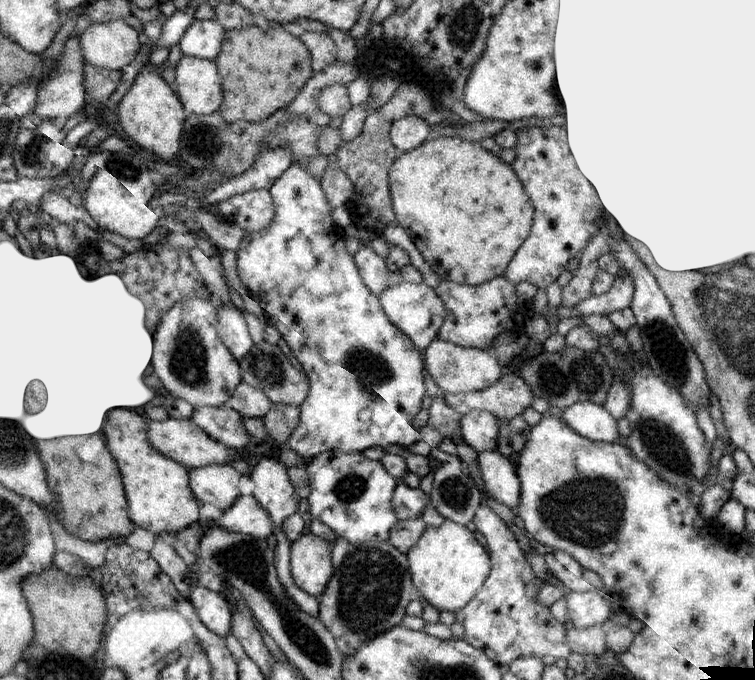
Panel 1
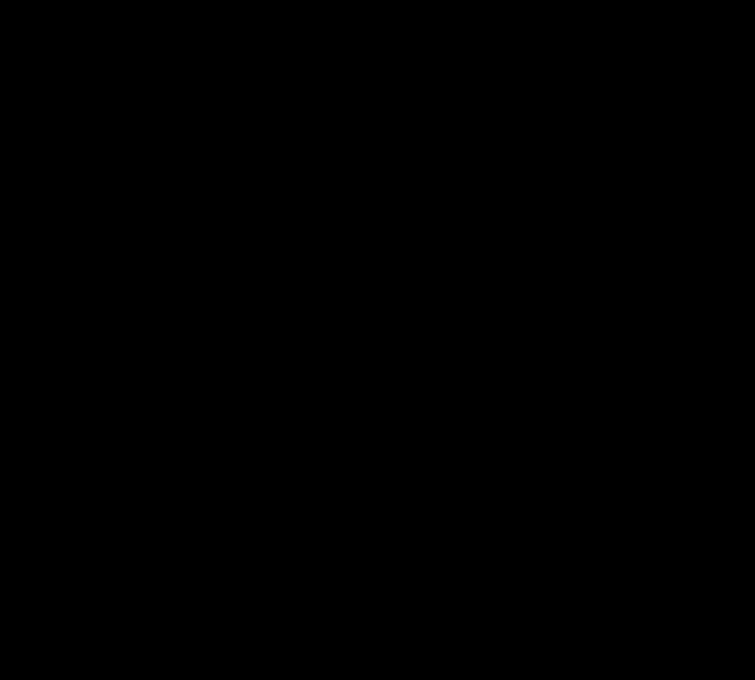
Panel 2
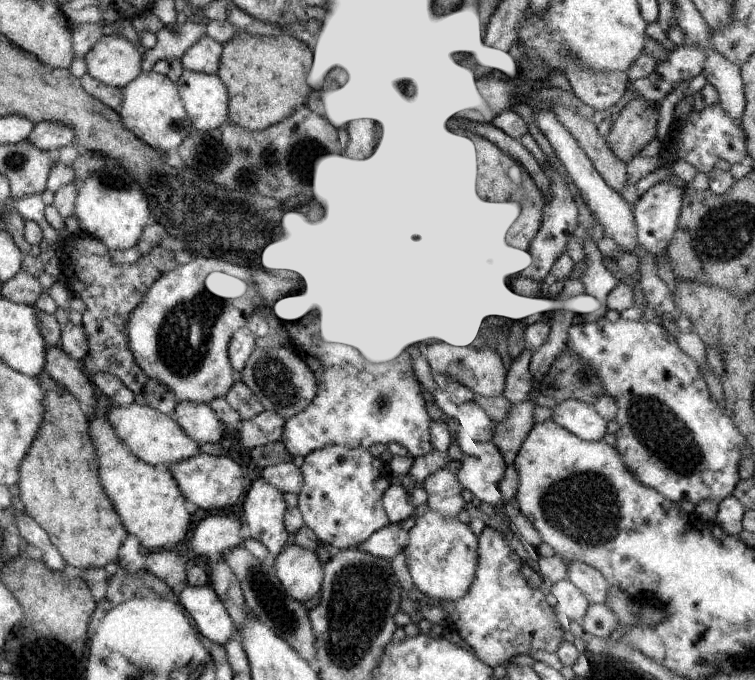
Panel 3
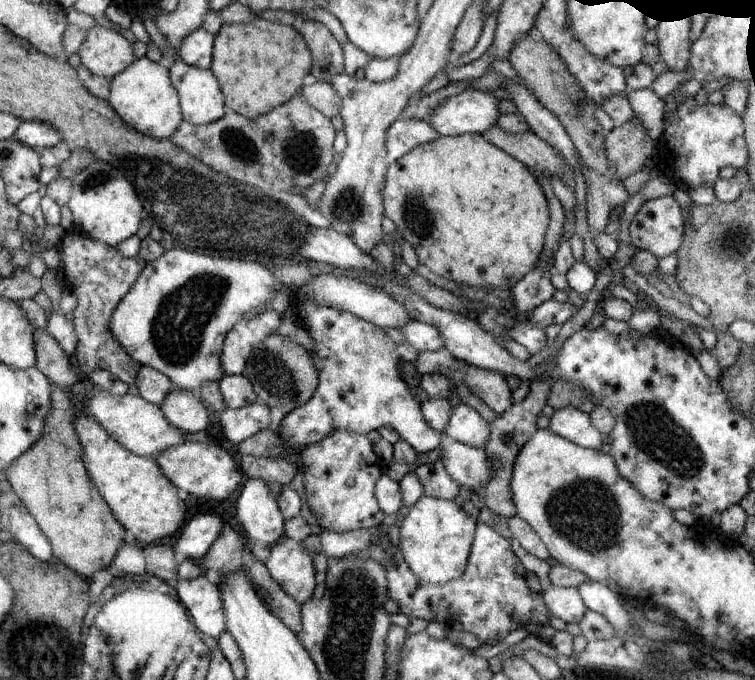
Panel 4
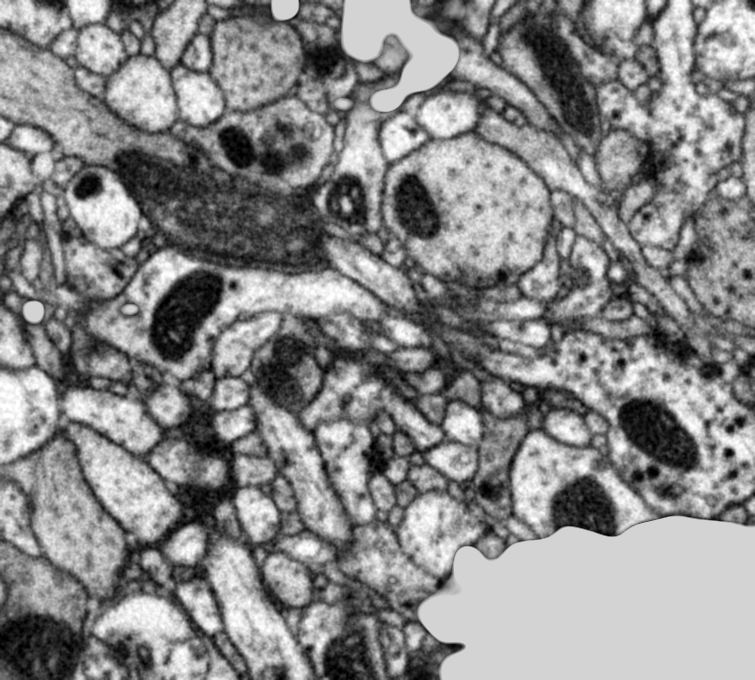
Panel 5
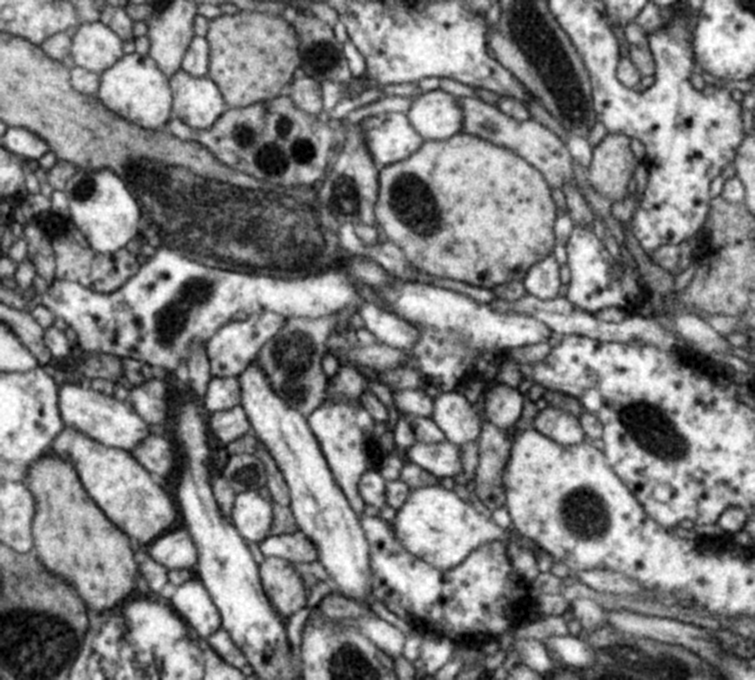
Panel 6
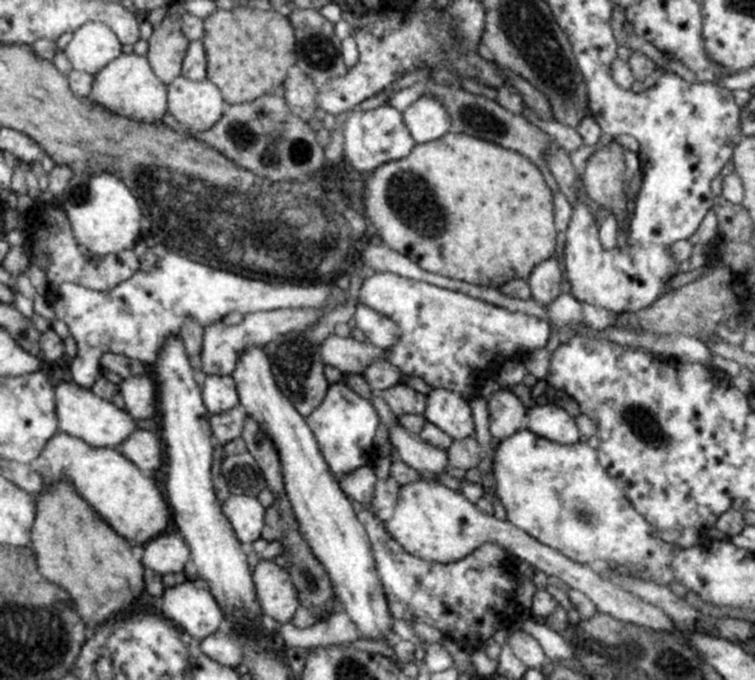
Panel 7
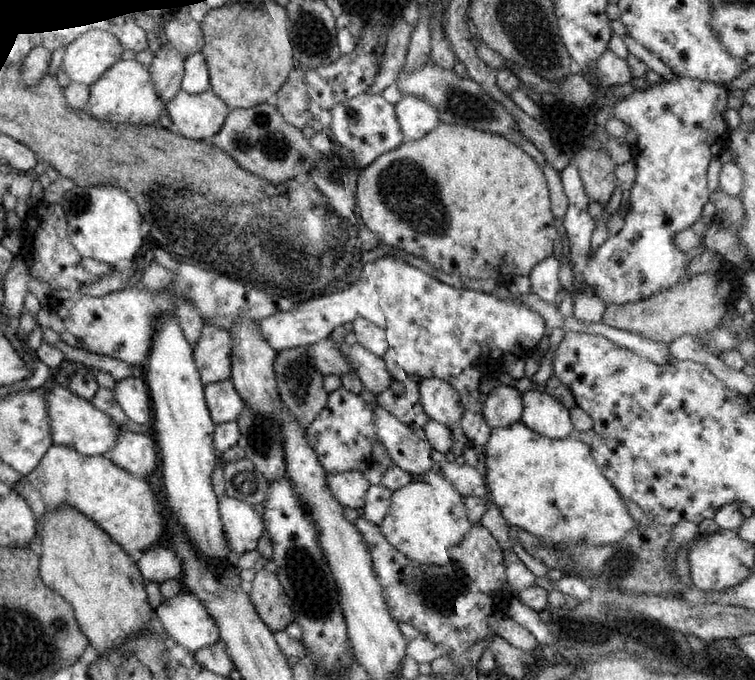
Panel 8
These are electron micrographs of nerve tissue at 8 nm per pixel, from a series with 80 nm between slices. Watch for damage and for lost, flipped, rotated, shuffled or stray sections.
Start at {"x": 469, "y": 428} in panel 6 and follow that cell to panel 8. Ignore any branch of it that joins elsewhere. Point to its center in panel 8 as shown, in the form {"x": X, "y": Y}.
{"x": 440, "y": 400}

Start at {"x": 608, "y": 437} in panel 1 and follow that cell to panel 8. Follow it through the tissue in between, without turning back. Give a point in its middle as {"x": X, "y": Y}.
{"x": 543, "y": 414}

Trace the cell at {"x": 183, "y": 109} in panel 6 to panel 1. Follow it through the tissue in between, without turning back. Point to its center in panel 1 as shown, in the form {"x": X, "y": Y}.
{"x": 200, "y": 82}

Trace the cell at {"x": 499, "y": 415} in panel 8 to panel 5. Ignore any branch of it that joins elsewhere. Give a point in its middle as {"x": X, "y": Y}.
{"x": 503, "y": 402}

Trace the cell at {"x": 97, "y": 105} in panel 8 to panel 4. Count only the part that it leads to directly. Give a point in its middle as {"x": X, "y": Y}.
{"x": 144, "y": 96}

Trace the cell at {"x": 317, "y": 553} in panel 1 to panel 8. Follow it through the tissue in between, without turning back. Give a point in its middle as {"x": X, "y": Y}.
{"x": 273, "y": 603}

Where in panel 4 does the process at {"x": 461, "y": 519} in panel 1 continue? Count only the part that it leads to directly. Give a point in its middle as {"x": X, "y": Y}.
{"x": 437, "y": 483}

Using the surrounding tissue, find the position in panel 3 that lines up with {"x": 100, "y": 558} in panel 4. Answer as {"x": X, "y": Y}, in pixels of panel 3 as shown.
{"x": 103, "y": 566}

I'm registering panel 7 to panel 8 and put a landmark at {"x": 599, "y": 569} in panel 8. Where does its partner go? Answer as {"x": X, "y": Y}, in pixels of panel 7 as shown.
{"x": 601, "y": 576}

